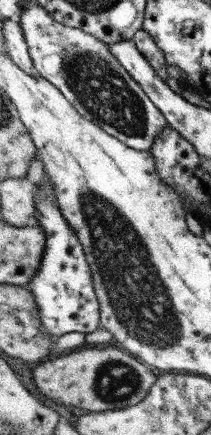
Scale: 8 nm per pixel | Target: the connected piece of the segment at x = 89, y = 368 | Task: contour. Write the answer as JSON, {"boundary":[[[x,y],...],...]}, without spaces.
{"boundary":[[[104,345],[103,349],[67,351],[31,366],[32,379],[42,395],[64,406],[80,407],[86,412],[127,408],[142,401],[158,374],[130,353],[124,354],[120,347],[116,348],[114,345]]]}

